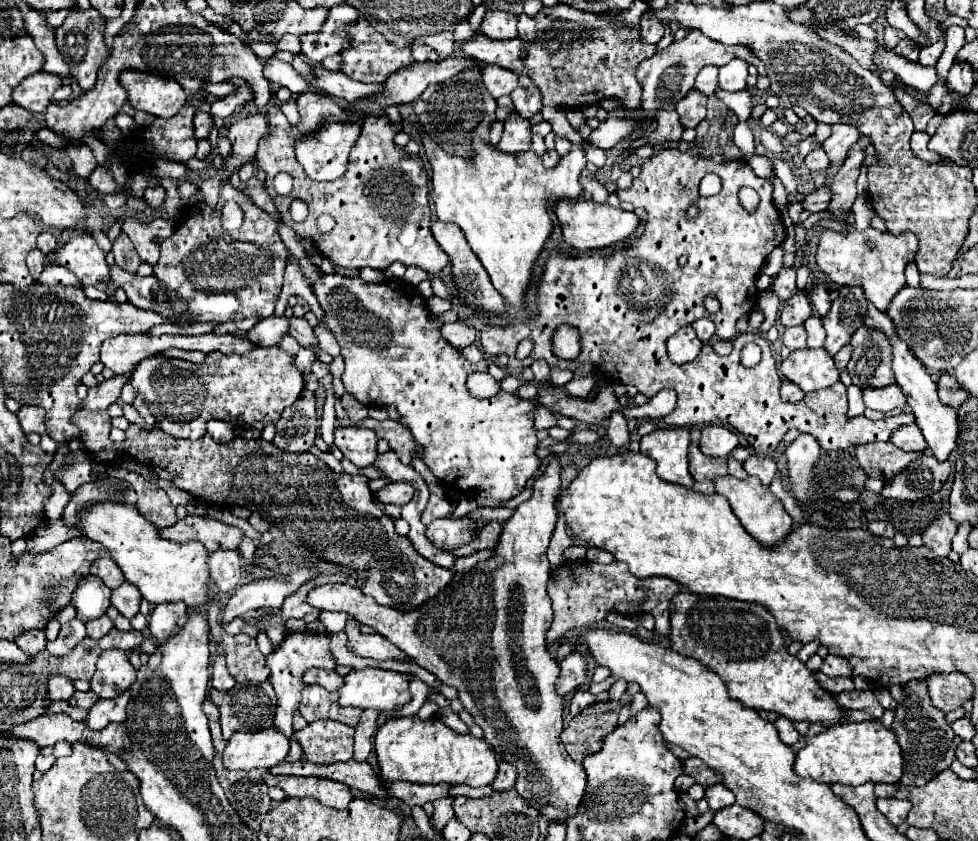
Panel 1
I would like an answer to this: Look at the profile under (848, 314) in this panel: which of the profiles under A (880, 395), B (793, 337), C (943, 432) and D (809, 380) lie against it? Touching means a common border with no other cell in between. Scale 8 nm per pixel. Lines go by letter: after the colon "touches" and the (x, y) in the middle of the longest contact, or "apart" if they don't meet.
A: apart
B: apart
C: touches (865, 313)
D: touches (827, 351)

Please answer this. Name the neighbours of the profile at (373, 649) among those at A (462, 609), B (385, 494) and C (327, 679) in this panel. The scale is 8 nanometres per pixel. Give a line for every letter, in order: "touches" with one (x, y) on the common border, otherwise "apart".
A: touches (394, 645)
B: apart
C: apart

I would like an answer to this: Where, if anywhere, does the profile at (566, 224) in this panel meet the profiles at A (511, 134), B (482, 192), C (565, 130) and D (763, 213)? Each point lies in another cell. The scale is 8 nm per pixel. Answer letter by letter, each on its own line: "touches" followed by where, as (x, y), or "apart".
A: apart
B: touches (564, 199)
C: apart
D: touches (588, 251)

